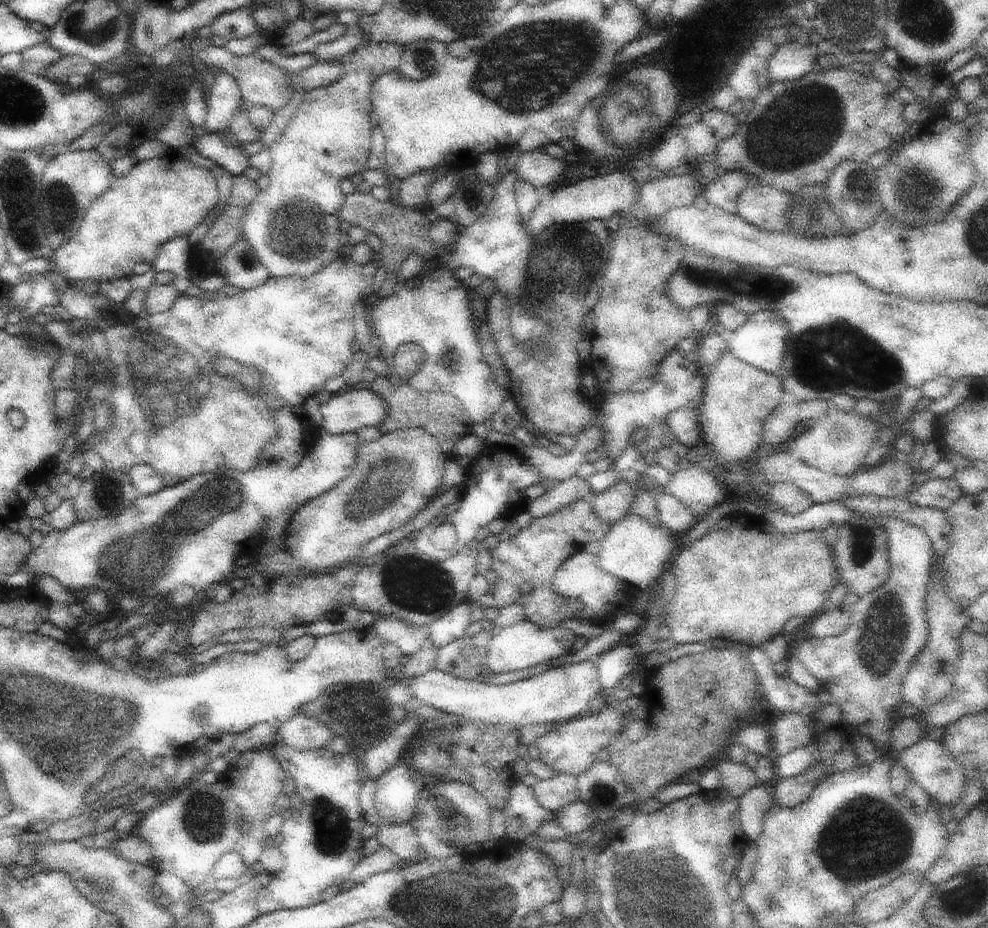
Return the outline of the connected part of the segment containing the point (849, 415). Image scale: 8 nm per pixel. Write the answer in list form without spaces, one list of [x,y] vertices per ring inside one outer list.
[[[831,402],[827,404],[827,414],[819,420],[813,420],[813,426],[805,428],[805,432],[797,436],[793,442],[789,442],[789,446],[791,446],[791,454],[795,454],[801,462],[821,472],[833,476],[855,476],[857,472],[867,468],[863,464],[863,458],[867,456],[871,444],[877,442],[877,434],[879,434],[879,426],[871,422],[869,416],[867,418],[859,416],[855,410],[841,412]]]

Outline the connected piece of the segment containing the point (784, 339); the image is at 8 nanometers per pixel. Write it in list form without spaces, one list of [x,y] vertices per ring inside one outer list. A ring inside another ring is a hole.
[[[773,310],[771,312],[757,312],[757,314],[749,316],[747,322],[737,332],[729,334],[729,350],[739,360],[783,378],[785,376],[785,356],[787,356],[789,336],[791,336],[789,324],[779,312],[773,312]]]

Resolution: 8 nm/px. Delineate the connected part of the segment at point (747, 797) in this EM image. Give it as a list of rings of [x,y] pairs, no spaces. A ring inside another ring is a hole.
[[[753,786],[739,798],[739,816],[741,816],[741,828],[747,834],[751,842],[755,842],[763,828],[763,816],[771,808],[775,800],[775,794],[771,786]]]

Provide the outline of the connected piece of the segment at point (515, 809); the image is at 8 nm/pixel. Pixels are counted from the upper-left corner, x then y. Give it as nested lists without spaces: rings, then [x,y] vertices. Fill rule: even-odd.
[[[515,782],[515,786],[511,788],[511,796],[503,814],[507,824],[505,838],[513,842],[529,842],[535,830],[549,822],[553,816],[553,812],[539,806],[533,788],[527,788],[523,782]]]

